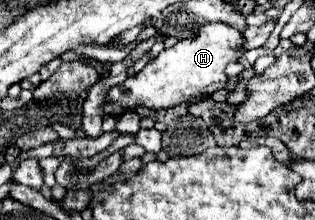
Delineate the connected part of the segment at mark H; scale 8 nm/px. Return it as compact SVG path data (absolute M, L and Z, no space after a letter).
M205 24L199 30L197 38L179 40L173 48L165 48L153 62L149 62L141 72L129 76L123 84L109 88L103 106L103 120L113 116L119 118L123 112L129 112L137 106L145 106L149 110L171 108L185 102L189 96L213 94L221 90L227 82L225 66L229 62L237 62L243 54L235 52L237 46L243 44L243 36L233 32L227 24Z

